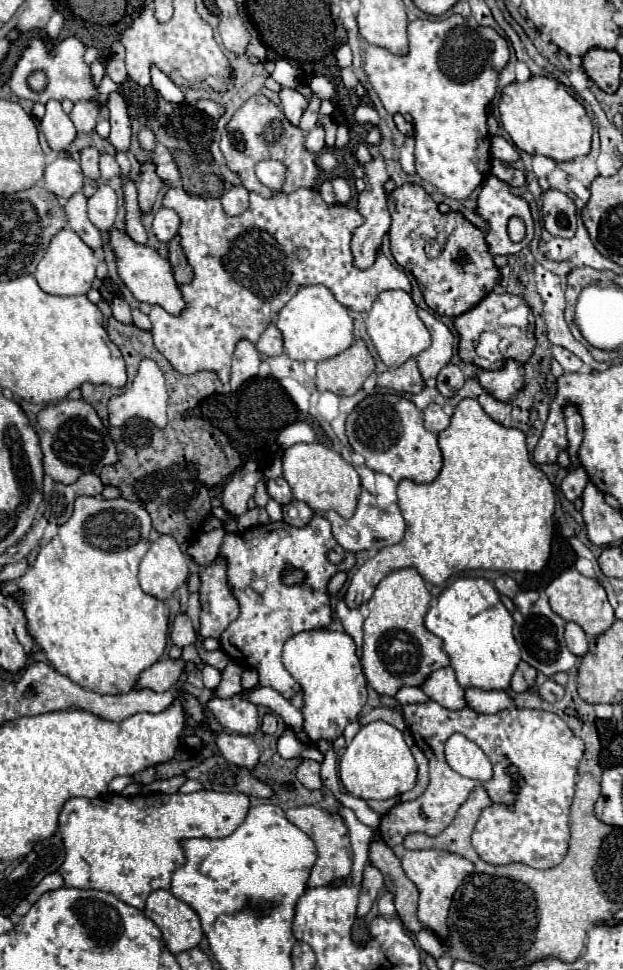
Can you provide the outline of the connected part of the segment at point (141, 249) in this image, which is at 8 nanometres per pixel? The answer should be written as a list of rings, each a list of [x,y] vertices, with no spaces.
[[[122,230],[110,232],[110,244],[118,258],[118,274],[128,286],[128,290],[136,296],[136,300],[152,306],[158,304],[168,310],[168,314],[180,314],[180,310],[184,310],[184,296],[180,294],[178,282],[172,278],[172,264],[166,258],[162,258],[154,248],[132,242]]]

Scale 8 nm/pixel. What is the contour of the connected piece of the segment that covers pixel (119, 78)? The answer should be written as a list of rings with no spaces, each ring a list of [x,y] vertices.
[[[110,60],[108,66],[106,66],[106,74],[116,82],[116,84],[122,84],[126,80],[126,68],[124,68],[124,60]]]

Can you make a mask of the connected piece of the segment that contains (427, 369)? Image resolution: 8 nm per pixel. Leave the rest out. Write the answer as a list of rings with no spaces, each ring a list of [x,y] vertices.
[[[418,310],[418,316],[420,316],[420,320],[424,322],[424,326],[428,328],[428,332],[430,332],[430,336],[432,336],[430,348],[424,350],[424,352],[416,358],[416,364],[418,364],[418,370],[420,370],[422,378],[428,380],[428,378],[436,378],[438,372],[450,362],[454,336],[452,336],[452,332],[450,332],[438,318],[434,318],[430,312]]]

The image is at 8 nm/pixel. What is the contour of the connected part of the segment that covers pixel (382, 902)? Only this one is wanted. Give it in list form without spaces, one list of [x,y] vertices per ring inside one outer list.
[[[382,892],[382,896],[378,898],[378,908],[380,908],[380,916],[382,918],[392,918],[392,914],[396,912],[394,910],[394,904],[392,904],[392,894],[390,892]]]

